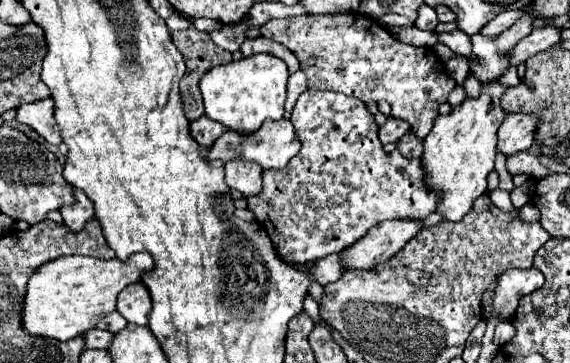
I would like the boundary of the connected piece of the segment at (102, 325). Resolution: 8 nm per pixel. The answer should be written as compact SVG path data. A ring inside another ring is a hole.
M112 311L112 313L108 313L104 319L100 319L98 329L106 329L106 331L110 331L110 333L116 333L116 331L124 329L126 323L128 323L128 321L126 321L118 311Z

